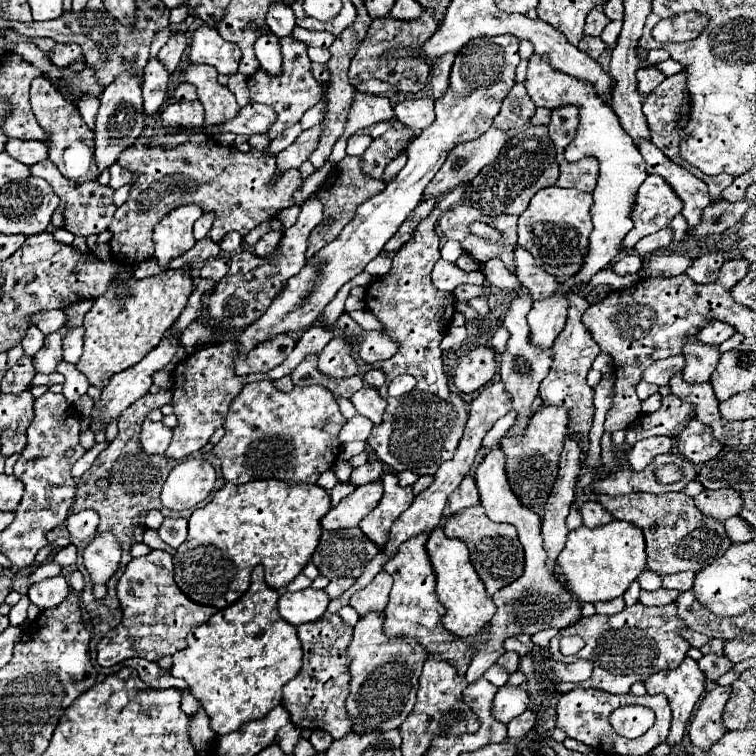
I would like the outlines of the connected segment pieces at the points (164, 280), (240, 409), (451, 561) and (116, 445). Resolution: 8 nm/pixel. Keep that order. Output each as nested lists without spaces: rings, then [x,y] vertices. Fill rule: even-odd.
[[[169,269],[167,273],[147,277],[141,281],[131,281],[127,295],[117,297],[108,290],[95,299],[91,311],[87,311],[83,329],[85,329],[85,349],[77,369],[87,375],[89,383],[95,387],[105,387],[113,373],[119,373],[135,363],[139,363],[153,347],[159,345],[163,335],[171,329],[175,319],[187,305],[187,299],[193,291],[191,275]]]
[[[271,379],[247,383],[241,395],[229,407],[229,417],[225,419],[225,435],[213,447],[213,453],[221,461],[221,473],[225,481],[231,483],[247,483],[253,479],[281,479],[291,485],[295,483],[315,483],[319,475],[333,467],[339,455],[337,435],[345,423],[345,417],[339,411],[337,401],[331,391],[319,385],[313,387],[295,387],[289,393],[281,393]]]
[[[441,526],[435,527],[426,543],[427,553],[431,560],[435,577],[437,577],[437,597],[445,607],[445,615],[441,619],[443,627],[457,637],[467,637],[475,635],[491,617],[495,615],[495,605],[491,597],[485,593],[485,587],[475,573],[471,561],[469,561],[469,551],[467,545],[459,539],[449,539],[445,537]]]
[[[163,387],[159,393],[155,393],[155,395],[147,393],[139,401],[135,401],[129,409],[125,409],[121,413],[121,419],[117,421],[119,435],[97,455],[95,463],[81,477],[81,481],[77,485],[73,513],[79,513],[83,509],[97,511],[99,517],[101,517],[101,523],[99,523],[95,535],[101,535],[101,533],[107,533],[107,531],[113,533],[123,545],[123,559],[121,561],[125,561],[125,563],[131,561],[129,547],[143,539],[141,535],[145,531],[145,515],[151,509],[159,509],[163,513],[169,511],[161,505],[159,493],[161,493],[161,487],[165,483],[165,477],[177,465],[177,461],[167,461],[163,455],[149,457],[139,449],[139,433],[141,433],[141,425],[143,425],[147,413],[153,411],[153,409],[163,407],[169,401],[171,401],[171,389]],[[101,477],[111,481],[111,487],[107,491],[99,491],[95,487],[95,481],[101,479]]]

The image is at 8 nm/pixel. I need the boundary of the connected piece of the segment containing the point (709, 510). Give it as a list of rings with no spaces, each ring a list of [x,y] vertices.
[[[705,489],[699,495],[695,495],[693,501],[701,513],[717,521],[725,521],[737,515],[741,509],[741,493],[733,489]]]

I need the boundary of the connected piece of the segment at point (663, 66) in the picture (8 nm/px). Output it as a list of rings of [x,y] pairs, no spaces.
[[[667,59],[667,61],[663,61],[663,63],[657,63],[657,65],[651,65],[651,67],[655,67],[655,69],[661,69],[661,73],[663,73],[665,77],[669,77],[669,75],[675,75],[675,73],[679,73],[679,71],[681,71],[681,65],[679,65],[679,61],[673,61],[673,59]]]

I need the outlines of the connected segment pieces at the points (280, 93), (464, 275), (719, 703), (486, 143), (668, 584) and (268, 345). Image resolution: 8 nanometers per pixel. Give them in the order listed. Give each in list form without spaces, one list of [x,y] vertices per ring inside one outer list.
[[[281,37],[281,55],[283,55],[283,71],[279,75],[269,75],[267,71],[259,69],[253,77],[247,77],[247,85],[251,91],[251,103],[265,103],[275,109],[277,121],[271,125],[267,137],[273,139],[283,133],[283,129],[299,123],[303,113],[319,103],[321,99],[321,85],[311,75],[311,61],[307,57],[307,45],[293,37]]]
[[[439,259],[431,271],[431,281],[435,285],[435,289],[439,291],[453,291],[457,285],[461,283],[473,283],[473,285],[483,285],[485,283],[485,275],[481,271],[461,271],[457,269],[457,265]]]
[[[713,685],[711,691],[707,691],[701,699],[699,709],[689,725],[689,739],[695,747],[709,751],[709,747],[725,735],[725,729],[721,725],[721,713],[725,709],[729,693],[731,687]]]
[[[487,129],[481,137],[465,141],[449,151],[447,161],[425,189],[425,197],[443,197],[447,191],[477,177],[477,173],[497,159],[497,153],[507,143],[509,135],[501,129]]]
[[[681,571],[673,575],[663,577],[663,589],[677,589],[677,591],[689,591],[693,585],[693,571]]]
[[[277,335],[261,345],[257,345],[247,359],[237,361],[235,369],[237,375],[249,375],[249,373],[269,373],[277,365],[281,365],[287,355],[293,351],[295,341],[289,335]]]

